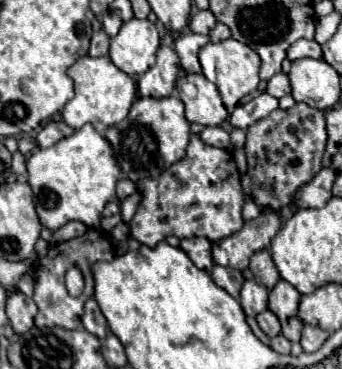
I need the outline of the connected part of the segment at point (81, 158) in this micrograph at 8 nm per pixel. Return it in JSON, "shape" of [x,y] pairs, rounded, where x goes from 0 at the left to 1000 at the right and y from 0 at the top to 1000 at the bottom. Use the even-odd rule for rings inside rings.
{"shape":[[[257,333],[164,393],[111,404],[82,431],[82,474],[117,599],[146,626],[164,626],[199,599],[240,599],[257,615],[292,615],[304,556],[339,534],[351,453],[316,377]]]}

